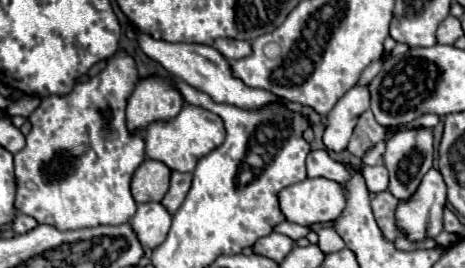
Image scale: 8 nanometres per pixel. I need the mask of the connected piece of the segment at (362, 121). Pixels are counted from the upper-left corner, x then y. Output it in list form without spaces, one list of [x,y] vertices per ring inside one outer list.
[[[366,110],[360,118],[358,118],[358,124],[354,128],[354,134],[352,134],[352,140],[348,144],[348,152],[362,158],[364,154],[368,154],[378,142],[382,140],[390,140],[390,136],[398,134],[398,132],[404,132],[406,128],[418,128],[418,126],[404,126],[404,128],[386,128],[386,126],[380,126],[372,112]]]

